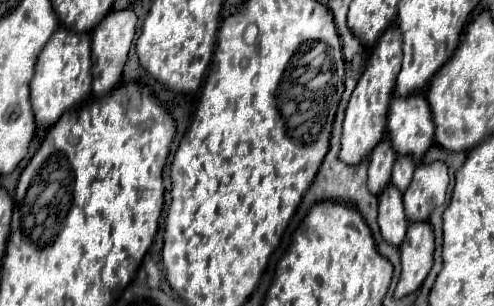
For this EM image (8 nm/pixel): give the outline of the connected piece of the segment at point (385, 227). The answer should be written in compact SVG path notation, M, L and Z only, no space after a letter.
M388 185L378 197L378 225L380 225L382 237L390 245L400 247L406 235L408 219L404 215L402 193L394 185Z

